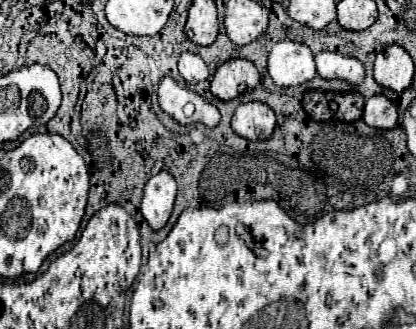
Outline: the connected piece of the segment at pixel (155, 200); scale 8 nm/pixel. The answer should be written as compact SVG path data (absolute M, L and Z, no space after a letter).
M166 170L152 176L146 182L140 210L152 230L160 230L168 222L174 198L176 198L176 180Z

